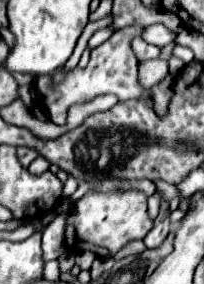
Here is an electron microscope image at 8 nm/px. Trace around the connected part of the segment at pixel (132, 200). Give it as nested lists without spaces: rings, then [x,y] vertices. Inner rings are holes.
[[[115,190],[115,192],[87,192],[75,202],[65,222],[65,244],[93,244],[93,252],[101,258],[113,258],[125,244],[143,240],[153,226],[147,212],[147,196],[141,190]]]

